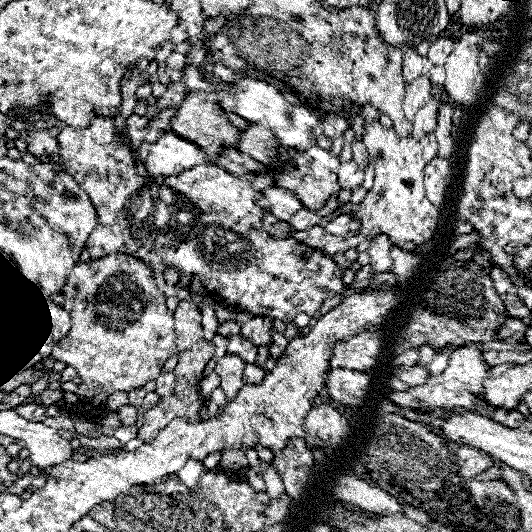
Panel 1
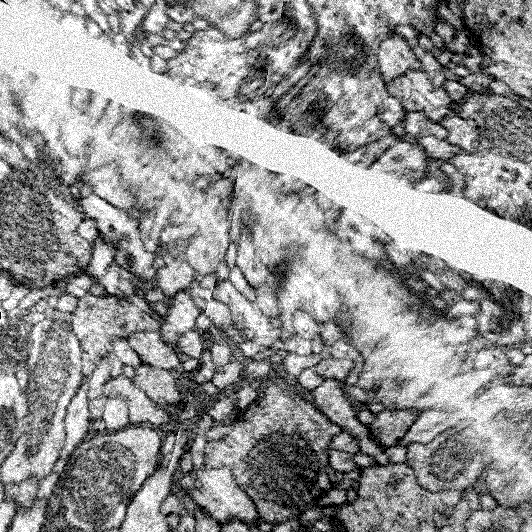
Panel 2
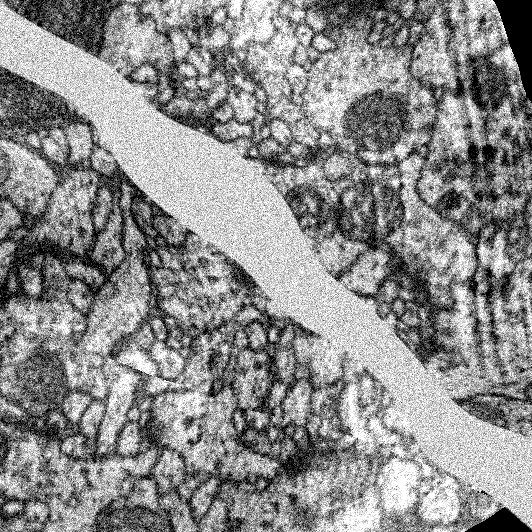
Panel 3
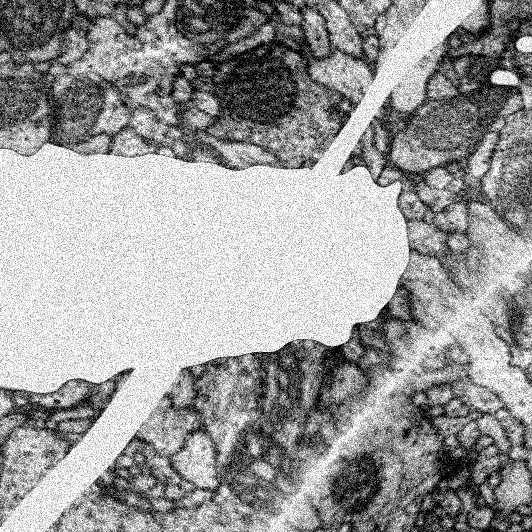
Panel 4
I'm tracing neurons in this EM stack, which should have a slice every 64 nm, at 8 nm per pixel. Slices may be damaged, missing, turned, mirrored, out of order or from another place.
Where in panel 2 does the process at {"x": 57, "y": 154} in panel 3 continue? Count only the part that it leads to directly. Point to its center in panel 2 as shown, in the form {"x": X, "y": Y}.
{"x": 115, "y": 414}

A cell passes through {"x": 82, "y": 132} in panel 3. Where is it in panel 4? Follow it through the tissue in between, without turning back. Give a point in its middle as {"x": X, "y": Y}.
{"x": 438, "y": 199}

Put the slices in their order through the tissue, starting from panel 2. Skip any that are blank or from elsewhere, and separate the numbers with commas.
2, 4, 1, 3

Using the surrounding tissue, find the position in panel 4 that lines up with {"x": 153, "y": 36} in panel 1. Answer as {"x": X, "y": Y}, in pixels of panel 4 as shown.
{"x": 43, "y": 445}

